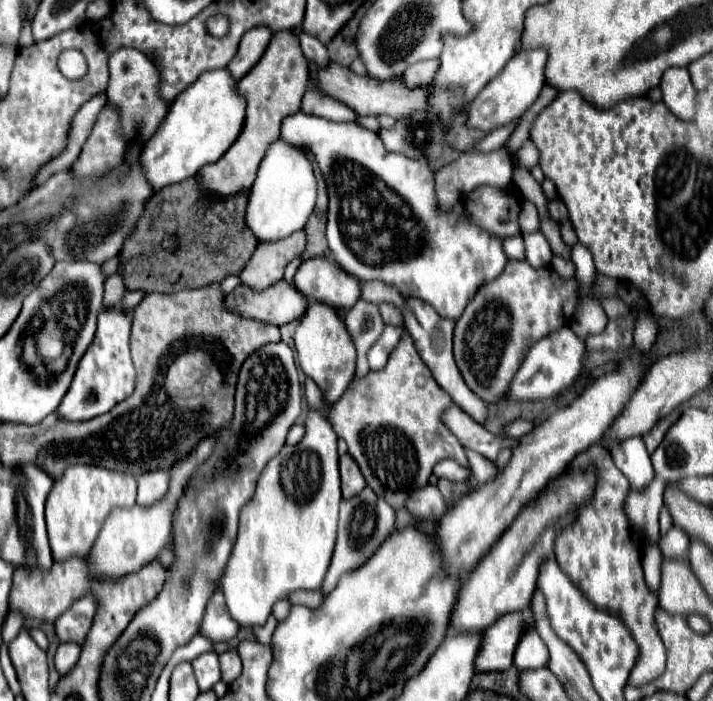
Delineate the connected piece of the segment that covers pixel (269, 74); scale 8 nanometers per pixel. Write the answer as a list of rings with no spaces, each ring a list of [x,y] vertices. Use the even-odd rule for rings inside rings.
[[[292,31],[274,33],[262,59],[254,65],[254,69],[248,75],[244,75],[238,81],[238,91],[248,101],[246,119],[244,119],[246,123],[244,123],[240,137],[236,139],[234,147],[224,153],[224,157],[220,157],[216,163],[202,167],[202,171],[198,173],[200,183],[210,193],[230,195],[230,193],[242,191],[244,187],[248,187],[248,189],[252,187],[258,165],[260,165],[268,145],[272,141],[276,141],[276,137],[280,137],[282,119],[300,111],[302,95],[308,89],[308,77],[310,77],[310,63],[306,61],[306,57],[300,49],[298,35]]]

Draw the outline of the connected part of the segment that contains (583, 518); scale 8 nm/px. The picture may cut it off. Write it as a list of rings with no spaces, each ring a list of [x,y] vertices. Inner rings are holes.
[[[596,445],[588,447],[588,451],[580,453],[570,467],[584,467],[584,463],[596,463],[600,467],[600,483],[596,487],[594,501],[588,503],[584,509],[578,511],[578,519],[566,527],[556,537],[556,561],[560,569],[576,583],[576,587],[598,607],[612,615],[618,615],[628,629],[632,631],[636,643],[640,645],[640,657],[636,661],[634,671],[630,673],[630,685],[644,685],[656,679],[666,663],[664,645],[656,635],[656,627],[652,627],[652,615],[658,607],[656,595],[644,581],[642,563],[638,561],[638,545],[634,545],[634,531],[630,521],[624,515],[624,497],[630,491],[628,481],[620,475],[618,467],[614,465],[608,455],[598,455]],[[642,603],[642,609],[636,605]]]

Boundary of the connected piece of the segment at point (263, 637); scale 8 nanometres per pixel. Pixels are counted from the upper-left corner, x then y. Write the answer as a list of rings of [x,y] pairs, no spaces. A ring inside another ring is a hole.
[[[270,615],[270,619],[266,619],[264,625],[256,625],[254,627],[254,635],[256,635],[256,641],[262,643],[262,645],[270,645],[270,637],[272,637],[272,631],[276,629],[276,619]]]

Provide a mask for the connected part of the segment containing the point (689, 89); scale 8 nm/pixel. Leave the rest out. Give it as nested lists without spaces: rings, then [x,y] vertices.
[[[672,67],[664,73],[662,83],[662,101],[668,105],[668,109],[684,119],[694,121],[696,117],[696,89],[690,83],[690,73],[686,67]]]

